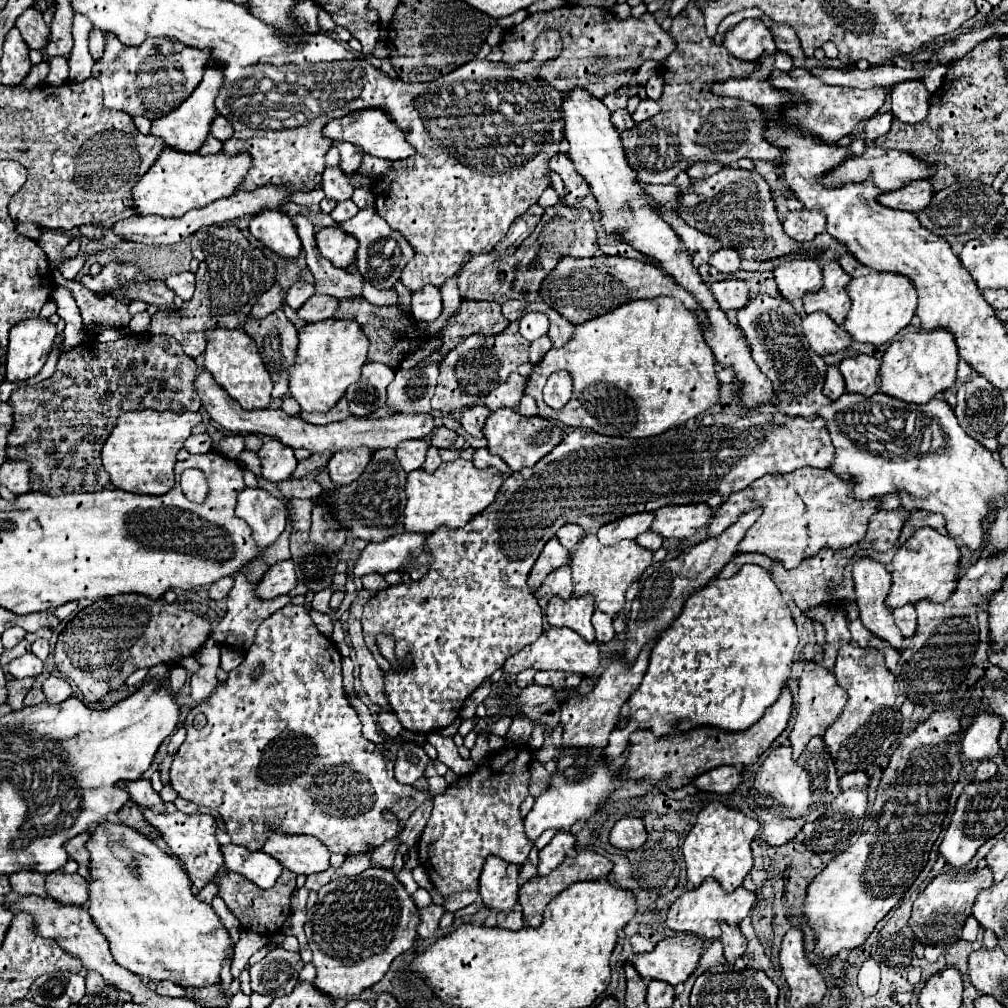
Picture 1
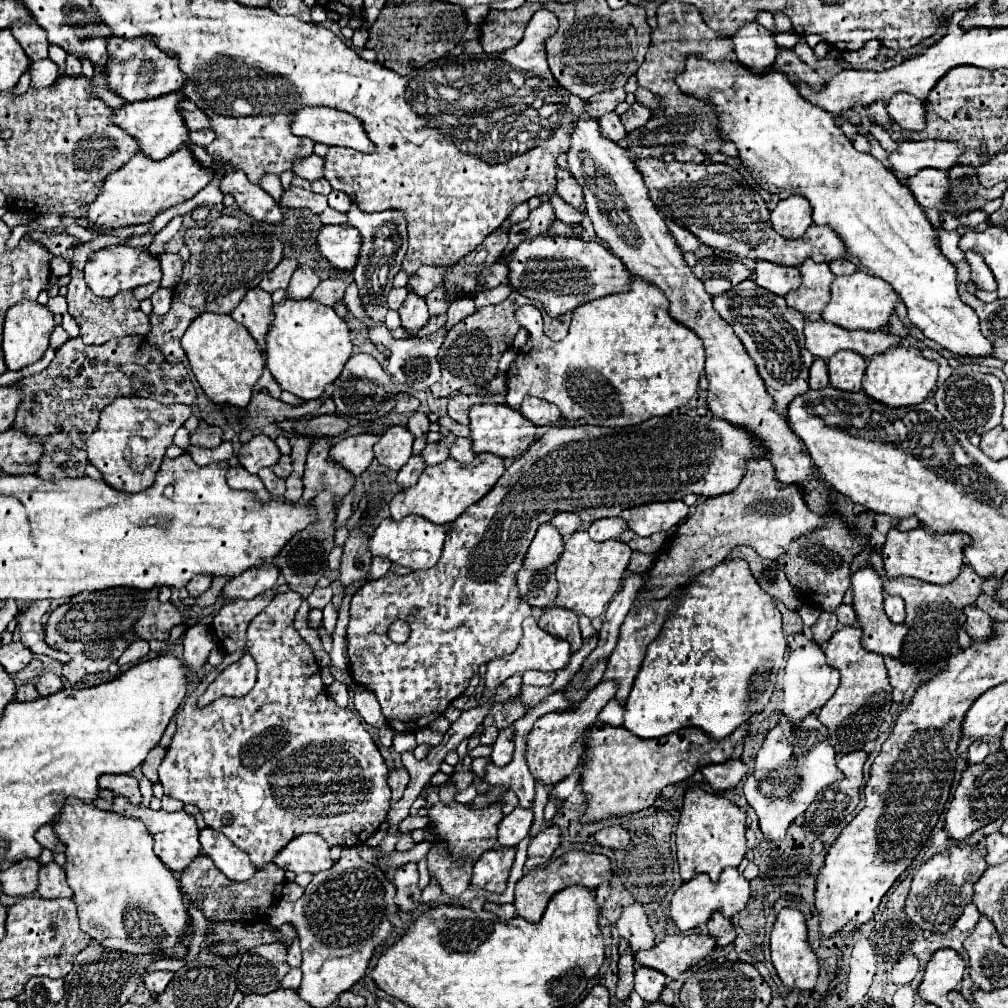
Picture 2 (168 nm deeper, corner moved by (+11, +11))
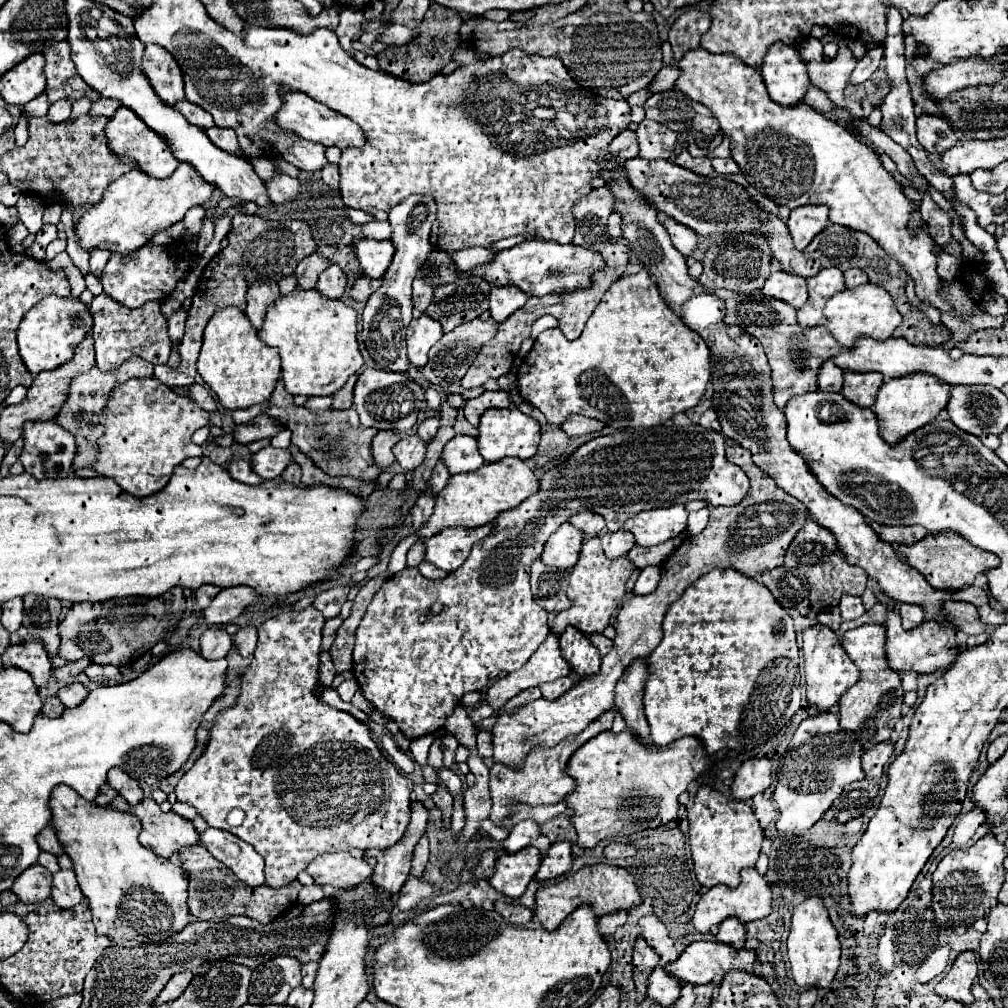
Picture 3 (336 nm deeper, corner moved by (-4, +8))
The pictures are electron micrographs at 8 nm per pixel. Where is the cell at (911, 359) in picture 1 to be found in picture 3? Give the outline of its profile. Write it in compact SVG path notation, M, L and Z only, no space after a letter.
M913 374L905 378L895 378L883 384L871 408L877 416L879 432L883 440L887 440L887 444L899 444L903 436L909 436L911 432L923 428L923 424L929 424L931 420L935 420L935 416L947 406L949 392L951 392L949 384L929 374Z

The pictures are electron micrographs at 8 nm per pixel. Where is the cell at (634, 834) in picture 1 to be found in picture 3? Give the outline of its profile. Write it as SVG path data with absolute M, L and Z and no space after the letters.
M611 842L611 844L607 844L605 846L605 850L603 850L603 854L605 854L605 858L629 858L629 856L633 856L635 854L635 848L631 846L631 844L621 844L621 842Z

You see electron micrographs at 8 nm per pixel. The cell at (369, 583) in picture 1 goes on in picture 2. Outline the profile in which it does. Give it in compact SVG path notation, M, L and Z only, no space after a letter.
M374 557L372 563L370 563L370 571L368 571L368 579L370 581L376 581L380 577L384 577L390 569L390 561L388 559L380 559L380 557Z

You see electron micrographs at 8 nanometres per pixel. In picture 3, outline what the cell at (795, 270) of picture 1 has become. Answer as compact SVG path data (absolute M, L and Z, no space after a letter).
M783 270L773 272L765 286L761 288L761 292L765 296L783 300L787 304L791 304L793 308L799 308L807 302L807 286L805 286L805 278L799 278L795 274L787 274Z

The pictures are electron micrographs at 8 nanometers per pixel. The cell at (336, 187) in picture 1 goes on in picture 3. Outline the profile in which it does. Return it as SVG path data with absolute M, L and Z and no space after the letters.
M261 132L261 138L275 146L277 158L283 158L285 162L297 166L299 170L319 172L327 164L325 146L321 144L285 132Z

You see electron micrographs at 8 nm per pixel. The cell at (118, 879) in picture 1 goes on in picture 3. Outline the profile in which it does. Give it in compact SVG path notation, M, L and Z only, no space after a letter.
M55 786L49 798L51 808L51 824L53 830L63 844L65 854L73 862L73 870L77 874L77 882L87 902L91 900L93 924L99 934L107 936L113 942L137 940L137 942L153 942L163 940L189 924L189 908L187 908L187 876L181 866L173 864L169 858L161 858L155 852L141 846L137 840L141 832L141 822L127 812L119 812L113 808L101 808L89 800L83 800L69 786Z

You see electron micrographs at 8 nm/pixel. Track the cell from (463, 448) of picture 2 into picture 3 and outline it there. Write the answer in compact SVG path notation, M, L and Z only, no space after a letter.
M457 434L453 440L449 440L443 448L441 462L447 466L449 474L461 474L461 472L473 472L483 464L483 458L477 450L477 440L471 436Z

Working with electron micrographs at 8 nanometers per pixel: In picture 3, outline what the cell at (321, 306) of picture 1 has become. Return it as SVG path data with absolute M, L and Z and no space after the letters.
M361 276L359 280L355 280L355 286L351 288L351 298L365 304L369 300L369 296L379 288L379 284L381 284L381 280L373 280L373 278Z

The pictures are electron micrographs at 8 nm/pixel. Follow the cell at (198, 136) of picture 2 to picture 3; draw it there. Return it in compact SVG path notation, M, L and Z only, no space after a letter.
M213 126L213 128L207 130L207 136L211 138L211 142L217 148L223 148L225 152L235 154L239 150L239 142L237 142L237 136L235 136L233 128L217 128L217 126Z

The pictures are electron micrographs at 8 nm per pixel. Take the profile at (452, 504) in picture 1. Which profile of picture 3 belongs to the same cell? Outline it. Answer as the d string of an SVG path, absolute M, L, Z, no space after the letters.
M503 458L493 464L483 464L475 472L455 474L449 478L445 490L437 496L435 512L429 522L417 532L419 538L435 536L435 532L443 532L443 528L463 526L463 528L477 528L483 524L493 522L501 512L517 508L527 496L539 490L537 474L519 458Z

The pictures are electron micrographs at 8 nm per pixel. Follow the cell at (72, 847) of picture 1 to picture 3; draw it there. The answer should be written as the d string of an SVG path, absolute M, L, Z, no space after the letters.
M47 826L43 828L39 834L37 834L37 844L41 850L49 852L49 854L55 854L55 856L61 856L63 854L63 846L59 844L57 836L55 836L55 830L53 826Z

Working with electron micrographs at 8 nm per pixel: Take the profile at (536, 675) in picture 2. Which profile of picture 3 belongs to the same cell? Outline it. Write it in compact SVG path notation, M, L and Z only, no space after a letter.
M567 676L567 678L559 678L559 680L553 680L553 682L545 682L541 684L541 692L543 692L543 698L547 700L557 700L559 696L563 696L563 692L567 692L569 688L573 688L575 684L575 678L573 676Z

